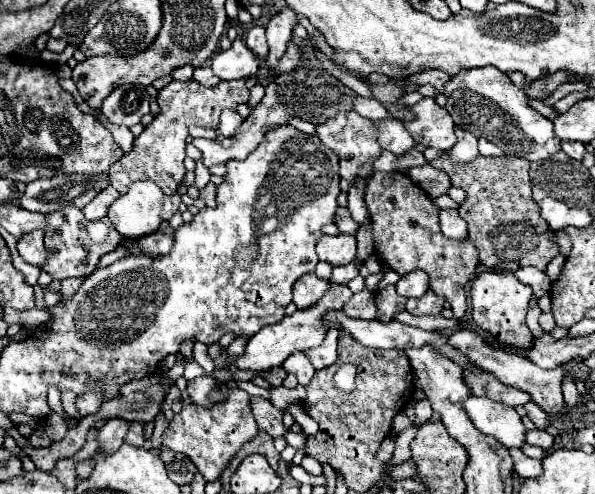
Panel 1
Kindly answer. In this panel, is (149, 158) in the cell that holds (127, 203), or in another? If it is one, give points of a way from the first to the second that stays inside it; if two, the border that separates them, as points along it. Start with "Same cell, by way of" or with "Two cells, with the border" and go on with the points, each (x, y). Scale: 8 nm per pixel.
Two cells, with the border (121, 195), (126, 194), (129, 187), (134, 182), (139, 182), (140, 180), (155, 182), (164, 194), (177, 194)

